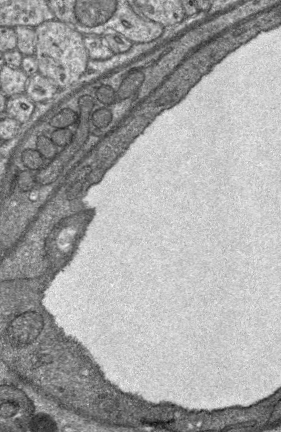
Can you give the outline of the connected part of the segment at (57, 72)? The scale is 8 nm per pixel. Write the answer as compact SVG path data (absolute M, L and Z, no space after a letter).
M57 19L45 21L35 28L35 53L38 73L52 81L58 88L73 84L83 74L89 59L84 46L84 35Z

